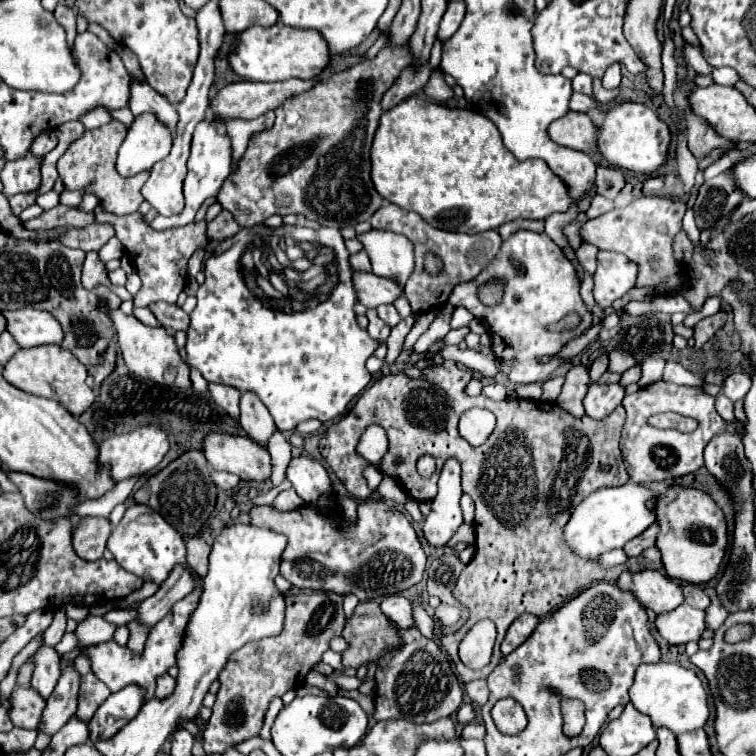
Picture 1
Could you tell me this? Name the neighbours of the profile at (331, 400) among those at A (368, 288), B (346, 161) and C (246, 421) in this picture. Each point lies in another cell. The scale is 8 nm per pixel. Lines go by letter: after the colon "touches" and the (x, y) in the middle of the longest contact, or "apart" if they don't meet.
A: touches (354, 287)
B: touches (252, 226)
C: touches (264, 403)

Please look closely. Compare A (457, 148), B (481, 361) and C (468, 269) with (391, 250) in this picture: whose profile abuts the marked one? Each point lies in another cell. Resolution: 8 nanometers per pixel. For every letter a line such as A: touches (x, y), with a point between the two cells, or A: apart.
A: apart
B: apart
C: touches (410, 243)

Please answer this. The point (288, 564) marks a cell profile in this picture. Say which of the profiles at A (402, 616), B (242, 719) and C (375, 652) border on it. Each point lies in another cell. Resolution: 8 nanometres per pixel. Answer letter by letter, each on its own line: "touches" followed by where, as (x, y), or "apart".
A: touches (390, 594)
B: touches (324, 591)
C: touches (369, 599)

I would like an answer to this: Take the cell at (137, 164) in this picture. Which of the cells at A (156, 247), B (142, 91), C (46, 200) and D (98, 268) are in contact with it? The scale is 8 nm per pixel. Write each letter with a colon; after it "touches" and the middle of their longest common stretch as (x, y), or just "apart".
A: apart
B: touches (158, 117)
C: apart
D: apart

